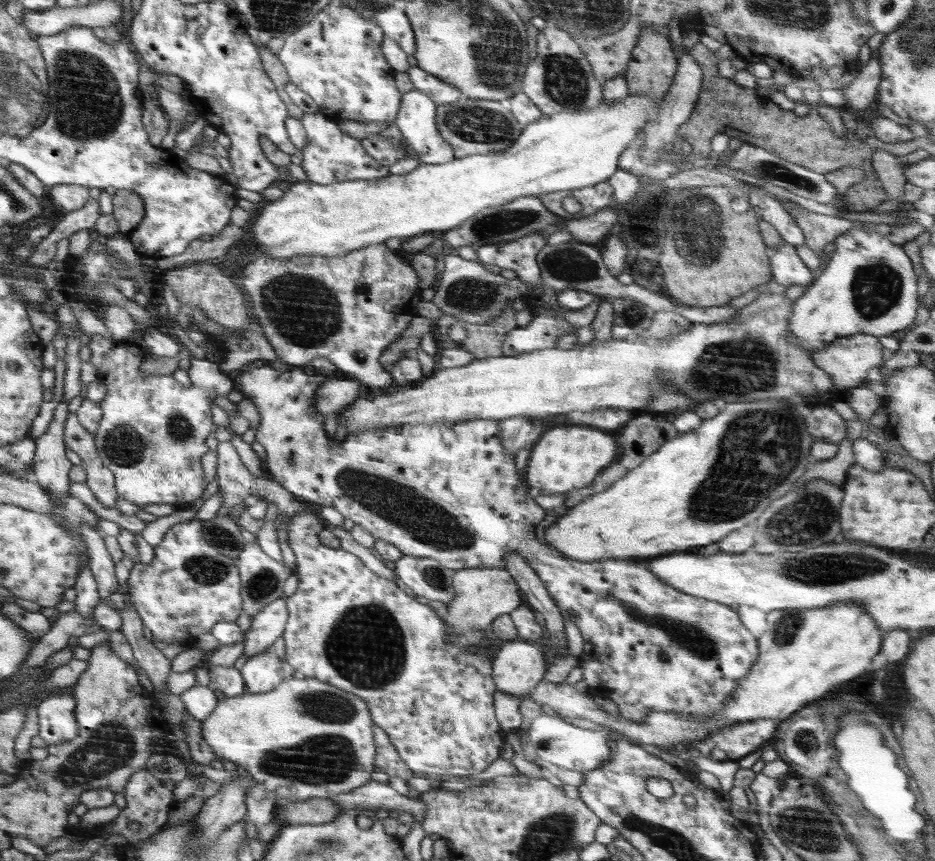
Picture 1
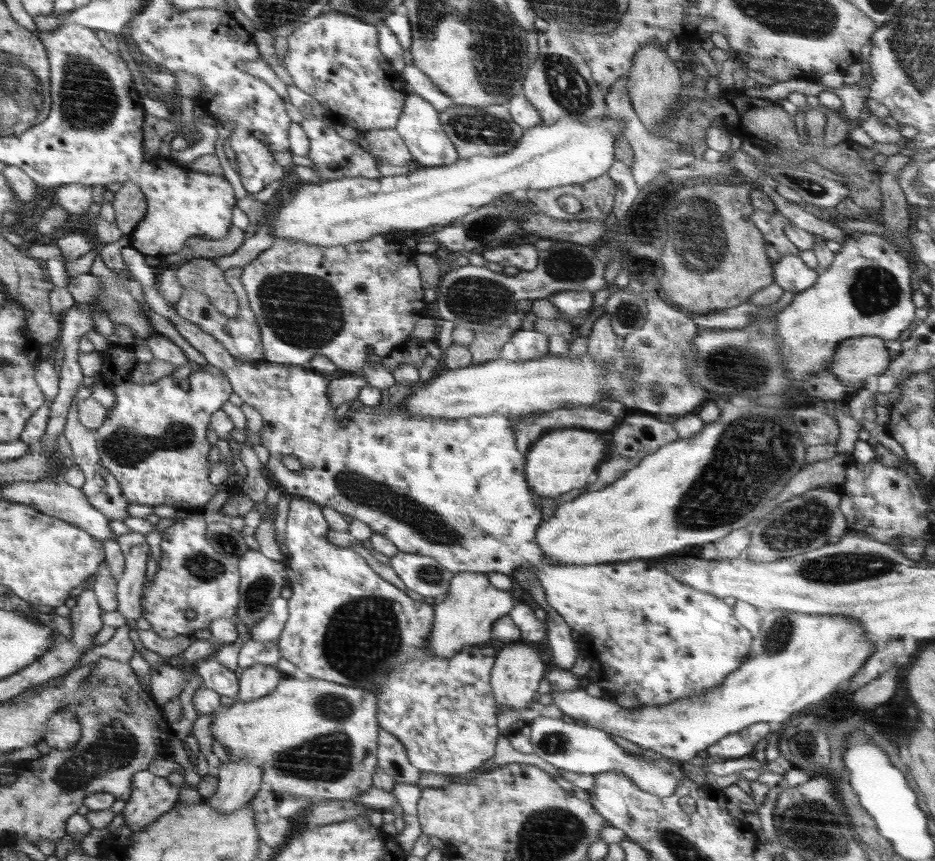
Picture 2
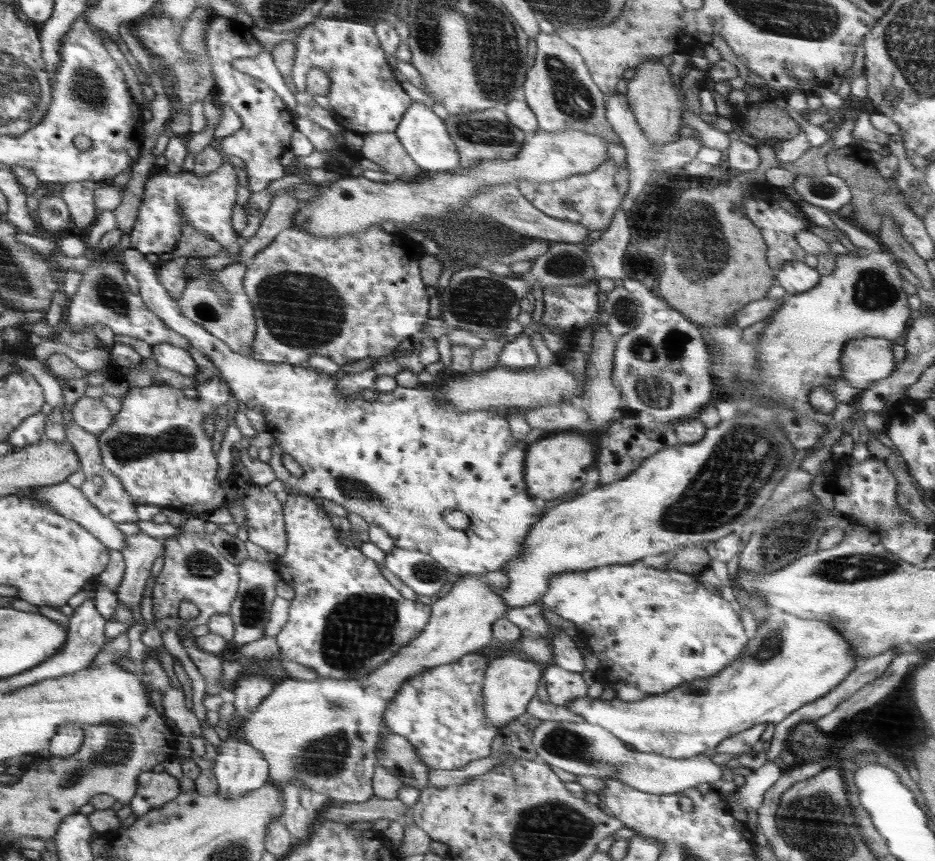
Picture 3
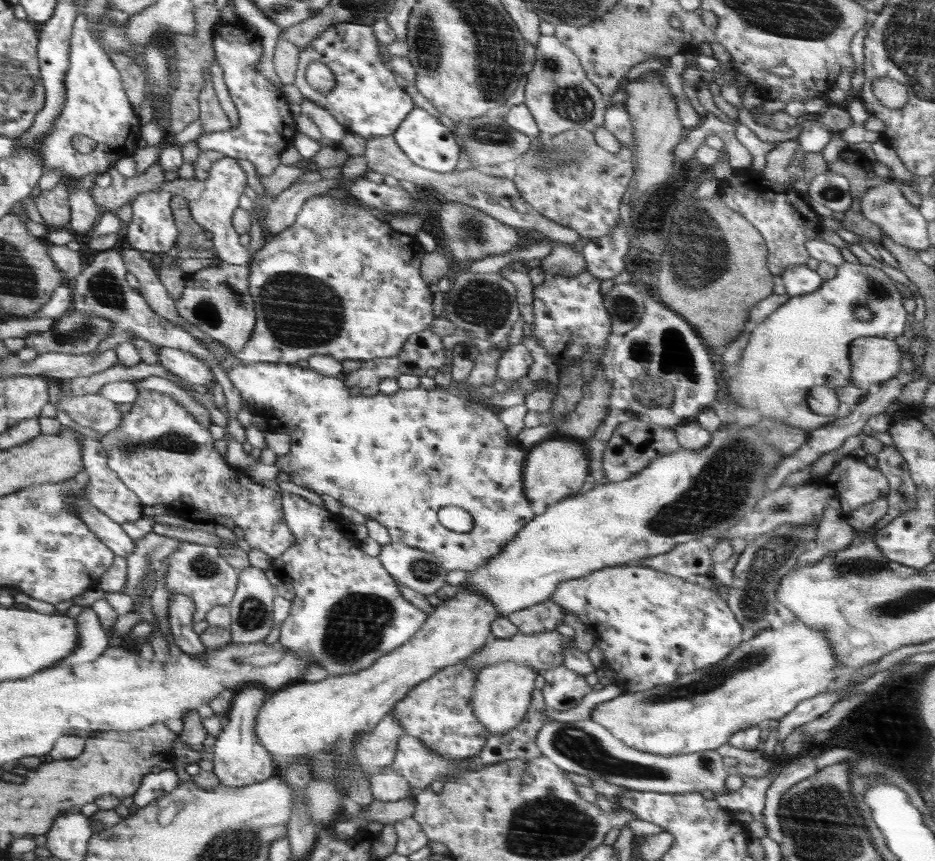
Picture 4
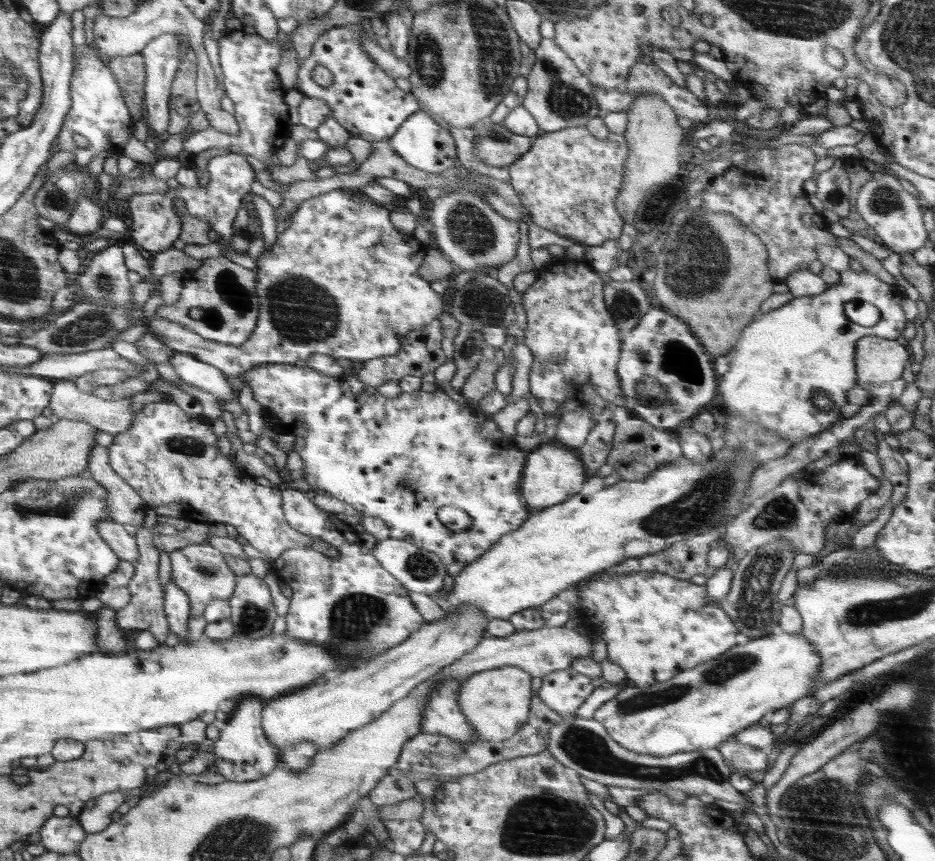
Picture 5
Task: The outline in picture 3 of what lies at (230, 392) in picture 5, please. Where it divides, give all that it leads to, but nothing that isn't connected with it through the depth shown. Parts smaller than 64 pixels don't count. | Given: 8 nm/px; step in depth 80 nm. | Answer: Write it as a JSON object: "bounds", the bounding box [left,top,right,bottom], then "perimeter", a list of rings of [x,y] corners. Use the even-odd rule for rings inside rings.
{"bounds":[151,343,202,377],"perimeter":[[[162,343],[151,345],[153,357],[157,360],[160,367],[171,368],[193,377],[198,374],[202,368],[198,366],[190,356],[188,350],[174,346],[173,344]]]}

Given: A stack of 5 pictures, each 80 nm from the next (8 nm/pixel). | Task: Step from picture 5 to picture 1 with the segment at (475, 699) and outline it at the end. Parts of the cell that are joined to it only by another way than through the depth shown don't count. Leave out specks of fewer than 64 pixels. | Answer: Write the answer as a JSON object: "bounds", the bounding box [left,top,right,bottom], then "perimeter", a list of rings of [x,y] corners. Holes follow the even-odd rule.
{"bounds":[493,641,546,698],"perimeter":[[[534,641],[500,643],[493,668],[496,689],[518,698],[530,696],[546,672],[544,656]]]}

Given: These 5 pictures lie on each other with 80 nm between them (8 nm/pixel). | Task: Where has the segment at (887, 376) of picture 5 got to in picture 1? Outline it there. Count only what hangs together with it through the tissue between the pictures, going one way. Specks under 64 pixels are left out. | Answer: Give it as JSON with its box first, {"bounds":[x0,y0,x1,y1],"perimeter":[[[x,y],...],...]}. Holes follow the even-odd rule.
{"bounds":[811,333,888,390],"perimeter":[[[866,333],[840,337],[819,351],[811,354],[813,363],[827,372],[835,386],[842,390],[851,390],[864,384],[864,379],[870,368],[879,367],[888,357],[885,348],[878,341],[878,337]]]}

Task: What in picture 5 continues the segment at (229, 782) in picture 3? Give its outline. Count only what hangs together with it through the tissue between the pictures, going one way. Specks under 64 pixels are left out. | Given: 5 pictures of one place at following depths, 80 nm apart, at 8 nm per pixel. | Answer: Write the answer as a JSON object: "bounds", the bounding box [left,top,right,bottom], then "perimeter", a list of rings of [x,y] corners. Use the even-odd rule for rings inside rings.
{"bounds":[213,698,280,782],"perimeter":[[[258,698],[244,699],[238,702],[239,704],[233,712],[228,717],[222,718],[219,738],[213,744],[217,774],[222,775],[226,781],[230,782],[260,780],[275,771],[280,756],[274,745],[264,736],[262,727],[264,703]]]}

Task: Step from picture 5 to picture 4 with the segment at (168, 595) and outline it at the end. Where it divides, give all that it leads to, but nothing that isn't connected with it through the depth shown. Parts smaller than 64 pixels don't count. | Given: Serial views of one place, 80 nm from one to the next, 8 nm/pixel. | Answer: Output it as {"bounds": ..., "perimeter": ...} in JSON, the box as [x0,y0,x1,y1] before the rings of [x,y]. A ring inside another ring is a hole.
{"bounds":[168,592,206,658],"perimeter":[[[170,592],[168,612],[169,629],[180,651],[192,658],[206,653],[206,647],[199,640],[199,635],[193,632],[195,601],[185,594]]]}

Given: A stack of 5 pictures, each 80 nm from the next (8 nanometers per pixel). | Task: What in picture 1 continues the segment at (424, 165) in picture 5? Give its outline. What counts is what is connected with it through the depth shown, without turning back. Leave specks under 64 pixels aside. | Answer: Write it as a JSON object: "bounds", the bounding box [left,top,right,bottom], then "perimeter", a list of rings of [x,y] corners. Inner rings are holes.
{"bounds":[394,89,455,164],"perimeter":[[[416,89],[404,93],[394,124],[400,129],[410,154],[418,158],[421,164],[442,164],[455,159],[452,146],[437,131],[435,118],[436,104],[428,95]]]}

